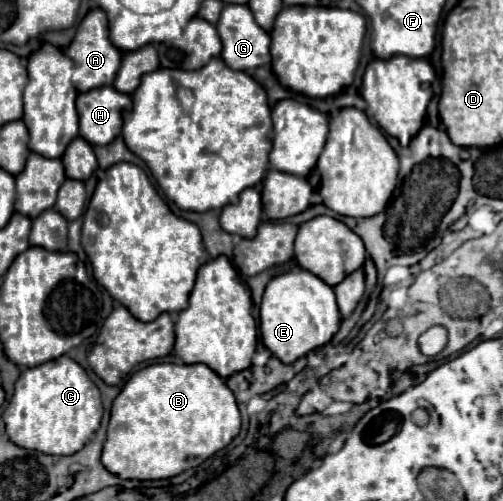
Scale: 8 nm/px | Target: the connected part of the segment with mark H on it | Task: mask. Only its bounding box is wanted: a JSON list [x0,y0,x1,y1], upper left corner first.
[79,86,131,146]

